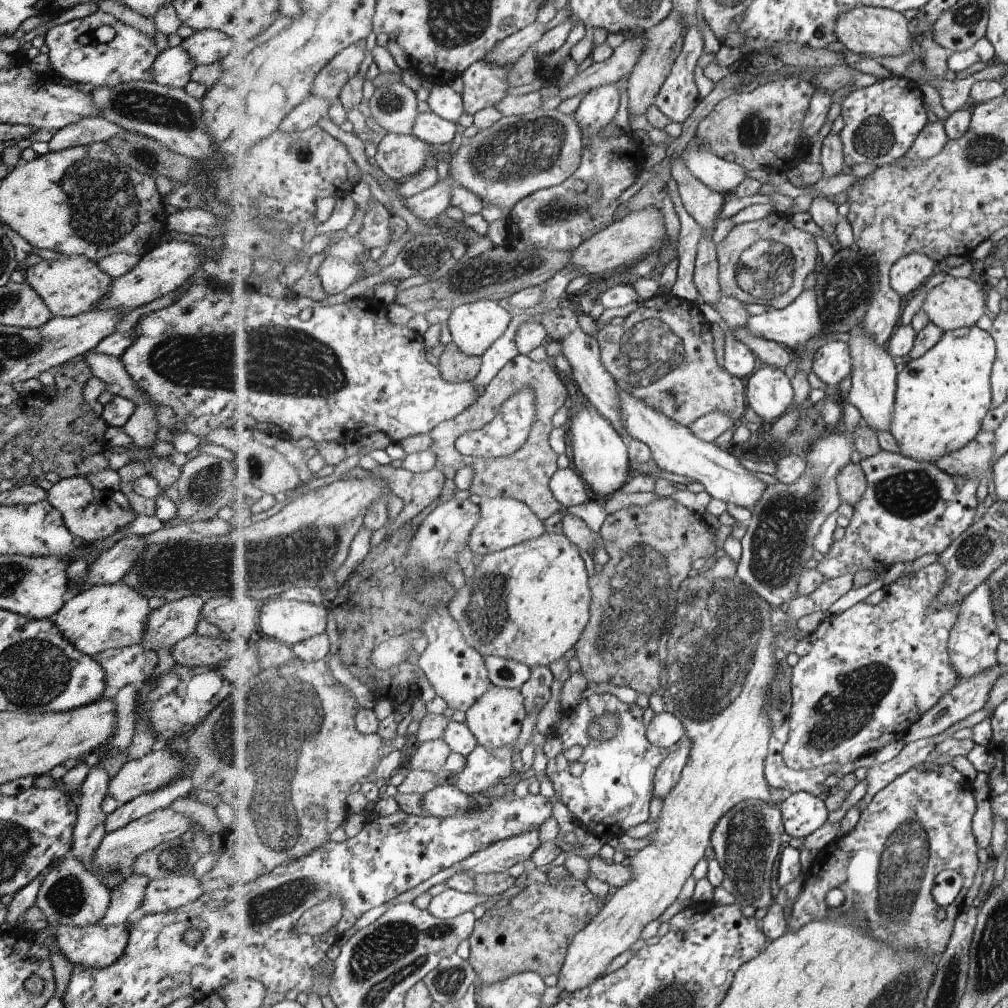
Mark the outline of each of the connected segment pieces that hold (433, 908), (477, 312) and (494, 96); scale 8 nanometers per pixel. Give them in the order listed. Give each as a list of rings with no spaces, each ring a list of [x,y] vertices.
[[[447,887],[442,893],[432,897],[428,909],[437,918],[450,919],[473,910],[481,900],[482,897],[477,893],[464,893],[463,891]]]
[[[497,301],[465,303],[447,320],[453,342],[465,353],[482,357],[511,324],[512,317]]]
[[[487,59],[477,61],[463,74],[465,113],[474,115],[496,104],[507,95],[509,71],[513,65],[501,66],[490,63]]]

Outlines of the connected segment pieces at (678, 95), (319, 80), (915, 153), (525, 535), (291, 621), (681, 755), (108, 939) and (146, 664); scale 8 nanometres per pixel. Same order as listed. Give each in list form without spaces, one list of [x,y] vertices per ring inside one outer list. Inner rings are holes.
[[[693,23],[686,34],[682,53],[662,89],[656,96],[656,106],[674,122],[685,122],[695,108],[701,104],[699,90],[695,84],[695,66],[705,50],[705,38],[699,23]]]
[[[359,43],[348,46],[335,56],[315,79],[312,95],[337,100],[343,86],[361,70],[365,60],[363,49],[363,44]]]
[[[943,121],[929,122],[917,141],[912,146],[912,150],[907,154],[913,158],[919,157],[927,160],[943,152],[949,142],[949,135],[946,131],[946,123]]]
[[[507,497],[483,499],[481,502],[482,520],[475,527],[470,538],[469,548],[473,555],[501,552],[512,546],[541,538],[545,534],[545,524],[534,510],[524,502]]]
[[[278,597],[261,607],[259,633],[292,647],[327,630],[327,605],[314,605]]]
[[[686,734],[679,742],[679,748],[670,753],[658,768],[654,780],[654,794],[657,795],[663,802],[671,794],[675,785],[681,780],[683,769],[687,764],[692,742]]]
[[[128,923],[118,925],[89,925],[86,927],[63,926],[56,932],[59,954],[72,965],[80,965],[84,969],[102,969],[113,964],[127,946]]]
[[[131,645],[122,649],[105,649],[93,659],[104,672],[104,684],[119,690],[127,684],[140,685],[152,676],[157,655],[143,645]]]

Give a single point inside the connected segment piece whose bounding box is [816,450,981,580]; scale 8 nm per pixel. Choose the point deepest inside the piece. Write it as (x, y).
(911, 508)

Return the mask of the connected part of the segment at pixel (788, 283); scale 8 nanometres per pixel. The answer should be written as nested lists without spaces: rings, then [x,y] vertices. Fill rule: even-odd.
[[[771,213],[763,220],[733,226],[729,234],[717,245],[717,252],[723,294],[749,306],[760,304],[775,309],[787,308],[803,294],[807,276],[820,268],[815,235],[797,228],[792,217],[784,213]]]

